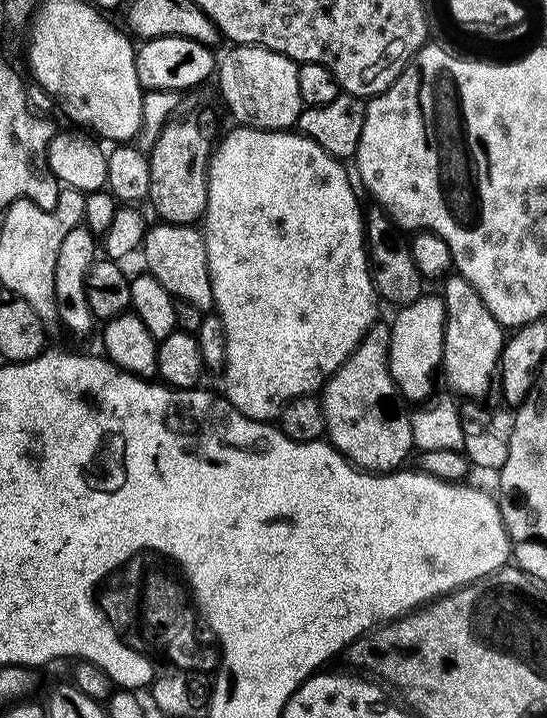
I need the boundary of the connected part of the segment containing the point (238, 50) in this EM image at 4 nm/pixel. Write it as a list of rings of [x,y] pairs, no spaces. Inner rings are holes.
[[[235,45],[230,52],[219,59],[216,71],[216,83],[220,88],[223,100],[237,119],[239,125],[268,131],[285,131],[291,129],[300,119],[303,104],[298,87],[297,61],[286,55],[278,54],[269,48],[256,45]]]

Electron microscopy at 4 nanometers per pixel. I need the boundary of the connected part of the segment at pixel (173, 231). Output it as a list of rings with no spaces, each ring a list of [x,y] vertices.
[[[156,222],[147,229],[144,235],[142,253],[148,263],[147,271],[176,300],[194,302],[206,314],[213,311],[212,283],[208,269],[208,251],[204,241],[204,233],[199,227],[190,224],[165,224]]]

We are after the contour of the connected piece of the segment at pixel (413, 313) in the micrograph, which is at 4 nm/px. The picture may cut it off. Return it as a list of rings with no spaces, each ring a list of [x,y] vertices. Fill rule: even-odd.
[[[422,294],[414,302],[403,305],[400,312],[393,320],[390,320],[392,333],[388,339],[388,369],[394,378],[394,382],[400,387],[400,395],[405,401],[420,400],[416,402],[428,402],[433,399],[432,391],[436,388],[436,375],[439,377],[444,363],[444,331],[448,321],[448,311],[444,305],[443,295],[428,296]]]

